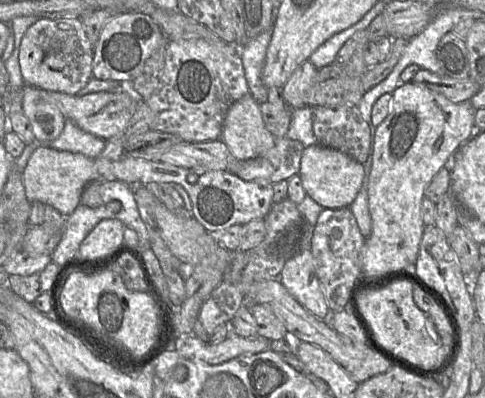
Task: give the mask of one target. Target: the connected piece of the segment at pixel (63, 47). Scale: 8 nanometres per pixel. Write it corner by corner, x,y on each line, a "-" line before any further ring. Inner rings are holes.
39,18
27,29
20,43
19,64
25,83
77,95
93,77
93,46
79,18

